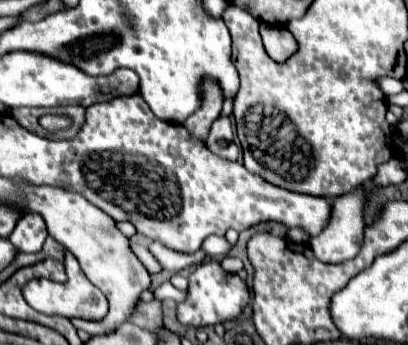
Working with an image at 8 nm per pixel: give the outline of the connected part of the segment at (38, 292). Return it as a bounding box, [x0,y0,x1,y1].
[23,251,107,321]

